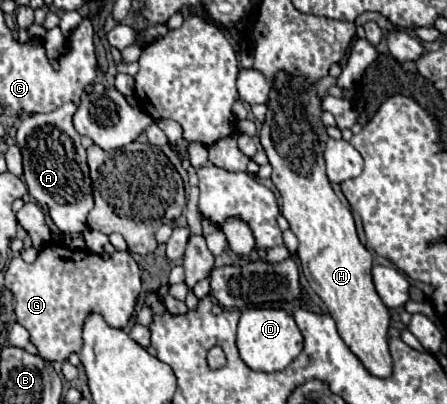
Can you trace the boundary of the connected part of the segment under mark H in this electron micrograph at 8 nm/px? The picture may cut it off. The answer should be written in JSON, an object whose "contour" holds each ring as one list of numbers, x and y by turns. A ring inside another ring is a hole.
{"contour":[[278,71,276,77,270,81,270,95,268,95,268,113,262,123,260,131,260,143,270,159,272,165,272,183,282,195,282,215,290,223,292,233,298,237,298,259,302,265,302,273,308,279,310,287,316,291,316,295,324,301,328,307,332,319,338,325,338,333,344,339,344,343,350,347,350,351,364,363,364,367,378,375,388,377,392,373,392,357,388,349,388,323,390,315,382,299,378,297,374,283,372,283,372,255,370,251,360,243,354,227,354,217,348,207,342,205,342,201,336,197,324,165,324,147,328,141,326,125,322,123,322,97,318,95,316,83,306,81,302,75,290,75,286,71]]}

